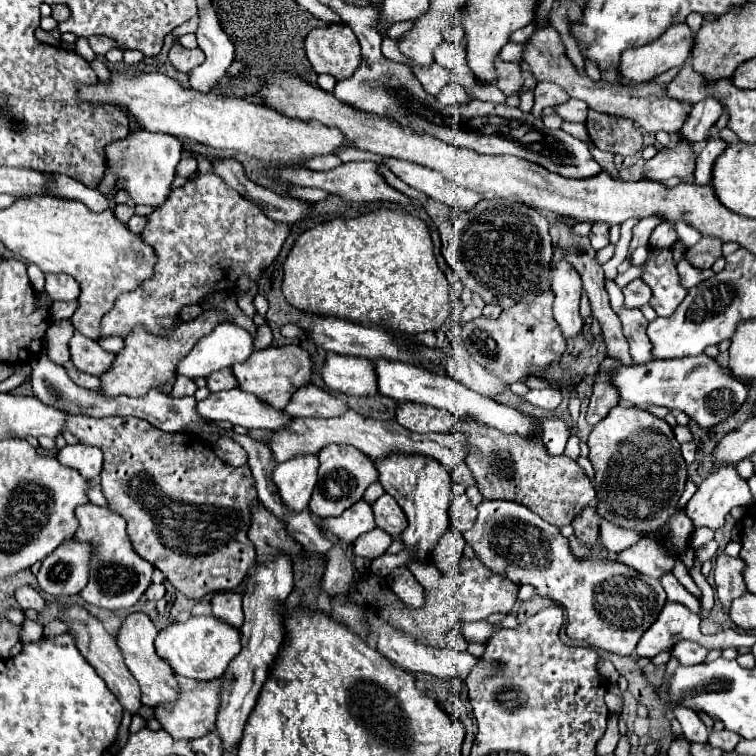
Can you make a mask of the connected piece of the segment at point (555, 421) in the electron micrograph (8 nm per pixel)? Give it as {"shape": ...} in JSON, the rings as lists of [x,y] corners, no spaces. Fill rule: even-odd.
{"shape":[[[538,418],[540,424],[544,426],[544,434],[542,434],[542,442],[548,448],[550,454],[562,454],[564,446],[568,442],[570,436],[570,428],[562,418]]]}

